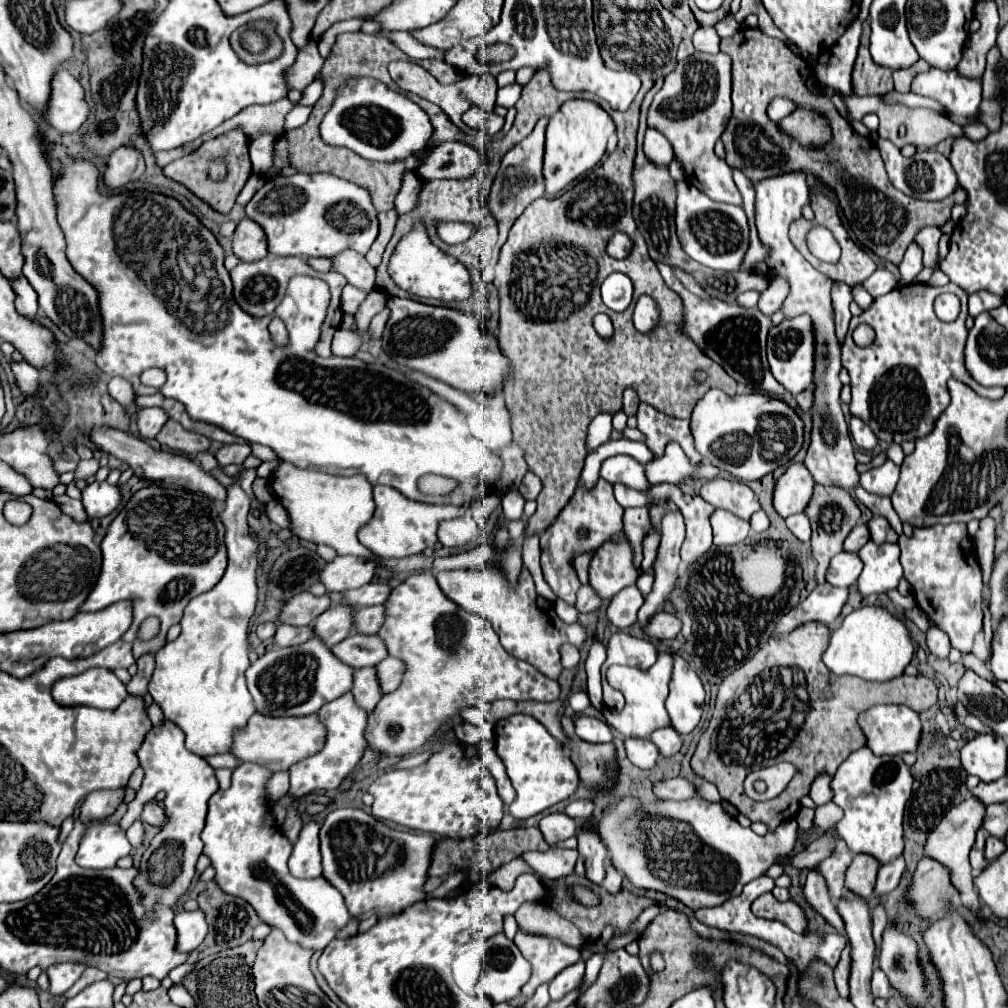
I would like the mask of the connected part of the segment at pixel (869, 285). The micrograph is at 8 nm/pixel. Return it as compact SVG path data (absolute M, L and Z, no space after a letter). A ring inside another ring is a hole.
M877 268L865 282L863 286L867 288L867 292L877 298L877 296L883 296L887 292L891 292L895 286L897 286L897 280L893 278L893 274L887 270L887 268Z

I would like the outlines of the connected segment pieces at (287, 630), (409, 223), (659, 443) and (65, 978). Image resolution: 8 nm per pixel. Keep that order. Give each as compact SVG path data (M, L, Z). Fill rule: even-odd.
M281 624L275 632L275 644L277 646L295 646L295 644L303 644L307 640L311 640L315 634L313 634L313 626L303 626L303 628L297 628L297 626L287 626L287 624Z
M467 179L461 180L437 180L436 185L433 184L425 184L422 182L422 190L419 194L419 206L415 208L415 212L409 212L409 214L403 214L401 218L399 218L399 222L397 222L397 226L395 226L395 234L393 234L393 238L391 238L391 242L387 244L387 248L385 248L385 254L383 254L383 262L381 262L381 266L379 266L379 270L377 270L377 286L383 286L391 296L399 296L399 298L407 298L407 292L403 292L403 290L399 290L397 286L391 286L391 278L389 278L389 272L387 272L387 264L389 264L389 258L391 258L391 252L395 250L395 244L405 236L405 232L411 232L411 228L417 224L417 222L421 222L425 228L427 228L427 234L429 234L429 238L431 238L431 242L435 244L435 246L439 246L443 252L447 252L447 254L457 254L457 258L461 258L461 254L463 254L463 246L449 246L449 244L443 244L441 240L439 240L439 236L433 232L433 220L459 220L459 222L475 222L475 212L473 210L481 210L481 202L479 202L479 194L481 194L481 190L477 190L477 188L473 188L471 192L467 190ZM449 192L453 194L453 198L449 198ZM469 198L473 198L473 200L469 200ZM467 202L471 202L471 206L473 208L467 208L469 204Z
M641 402L637 410L637 428L643 432L645 436L643 442L653 452L655 458L663 456L665 446L669 442L677 442L693 466L699 466L703 462L703 456L695 452L695 444L691 440L689 420L665 416L663 412L657 412L653 406Z
M55 964L47 970L49 982L51 982L51 994L53 996L63 996L83 974L83 968L87 968L85 964Z

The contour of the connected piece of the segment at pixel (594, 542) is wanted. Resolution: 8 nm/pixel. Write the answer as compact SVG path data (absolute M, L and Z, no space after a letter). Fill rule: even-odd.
M599 478L597 484L591 490L585 490L583 486L579 486L573 494L573 498L567 502L567 506L563 508L563 512L559 512L559 516L555 518L555 524L551 524L551 528L547 528L547 532L543 532L541 536L541 568L543 568L543 576L545 582L551 586L551 590L557 594L557 598L565 600L567 604L575 604L575 596L577 590L581 588L581 582L577 578L575 572L575 558L583 552L595 552L605 540L609 540L613 536L613 532L619 532L623 526L623 508L617 504L615 496L613 496L613 486ZM579 528L587 528L589 536L585 540L577 538L577 530Z

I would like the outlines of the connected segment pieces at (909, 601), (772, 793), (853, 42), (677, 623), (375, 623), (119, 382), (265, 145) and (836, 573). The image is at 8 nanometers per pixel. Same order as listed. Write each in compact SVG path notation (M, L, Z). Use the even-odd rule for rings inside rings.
M891 590L889 596L891 596L891 600L895 602L895 606L901 606L901 608L905 608L905 610L911 610L911 608L917 606L917 600L915 600L915 597L912 595L901 596L897 590Z
M779 762L775 766L769 766L769 768L761 768L761 770L755 770L747 776L745 780L745 794L753 800L771 800L775 798L777 794L781 794L785 790L785 786L793 780L795 776L795 766L791 762ZM755 780L765 780L767 784L767 790L763 794L759 794L755 788L753 788L753 782Z
M855 20L833 46L831 62L827 66L823 64L815 66L815 78L819 84L825 84L837 90L839 94L853 94L851 72L857 58L859 38L861 38L861 22Z
M659 612L655 614L655 618L645 626L647 636L657 638L657 640L665 640L665 638L675 638L681 630L683 622L677 614L669 614L669 612Z
M371 606L371 608L359 608L355 612L355 632L359 634L377 634L385 620L385 608L383 606Z
M111 378L109 380L109 394L121 404L121 406L125 406L125 404L131 404L135 399L135 392L127 382L127 380L123 380L123 378Z
M261 134L251 142L251 164L253 164L253 174L267 174L267 170L271 168L271 156L273 156L273 142L277 140L277 136L271 134Z
M839 552L833 556L831 566L827 570L827 582L833 586L851 586L859 578L859 572L863 568L863 562L857 554L851 552Z

